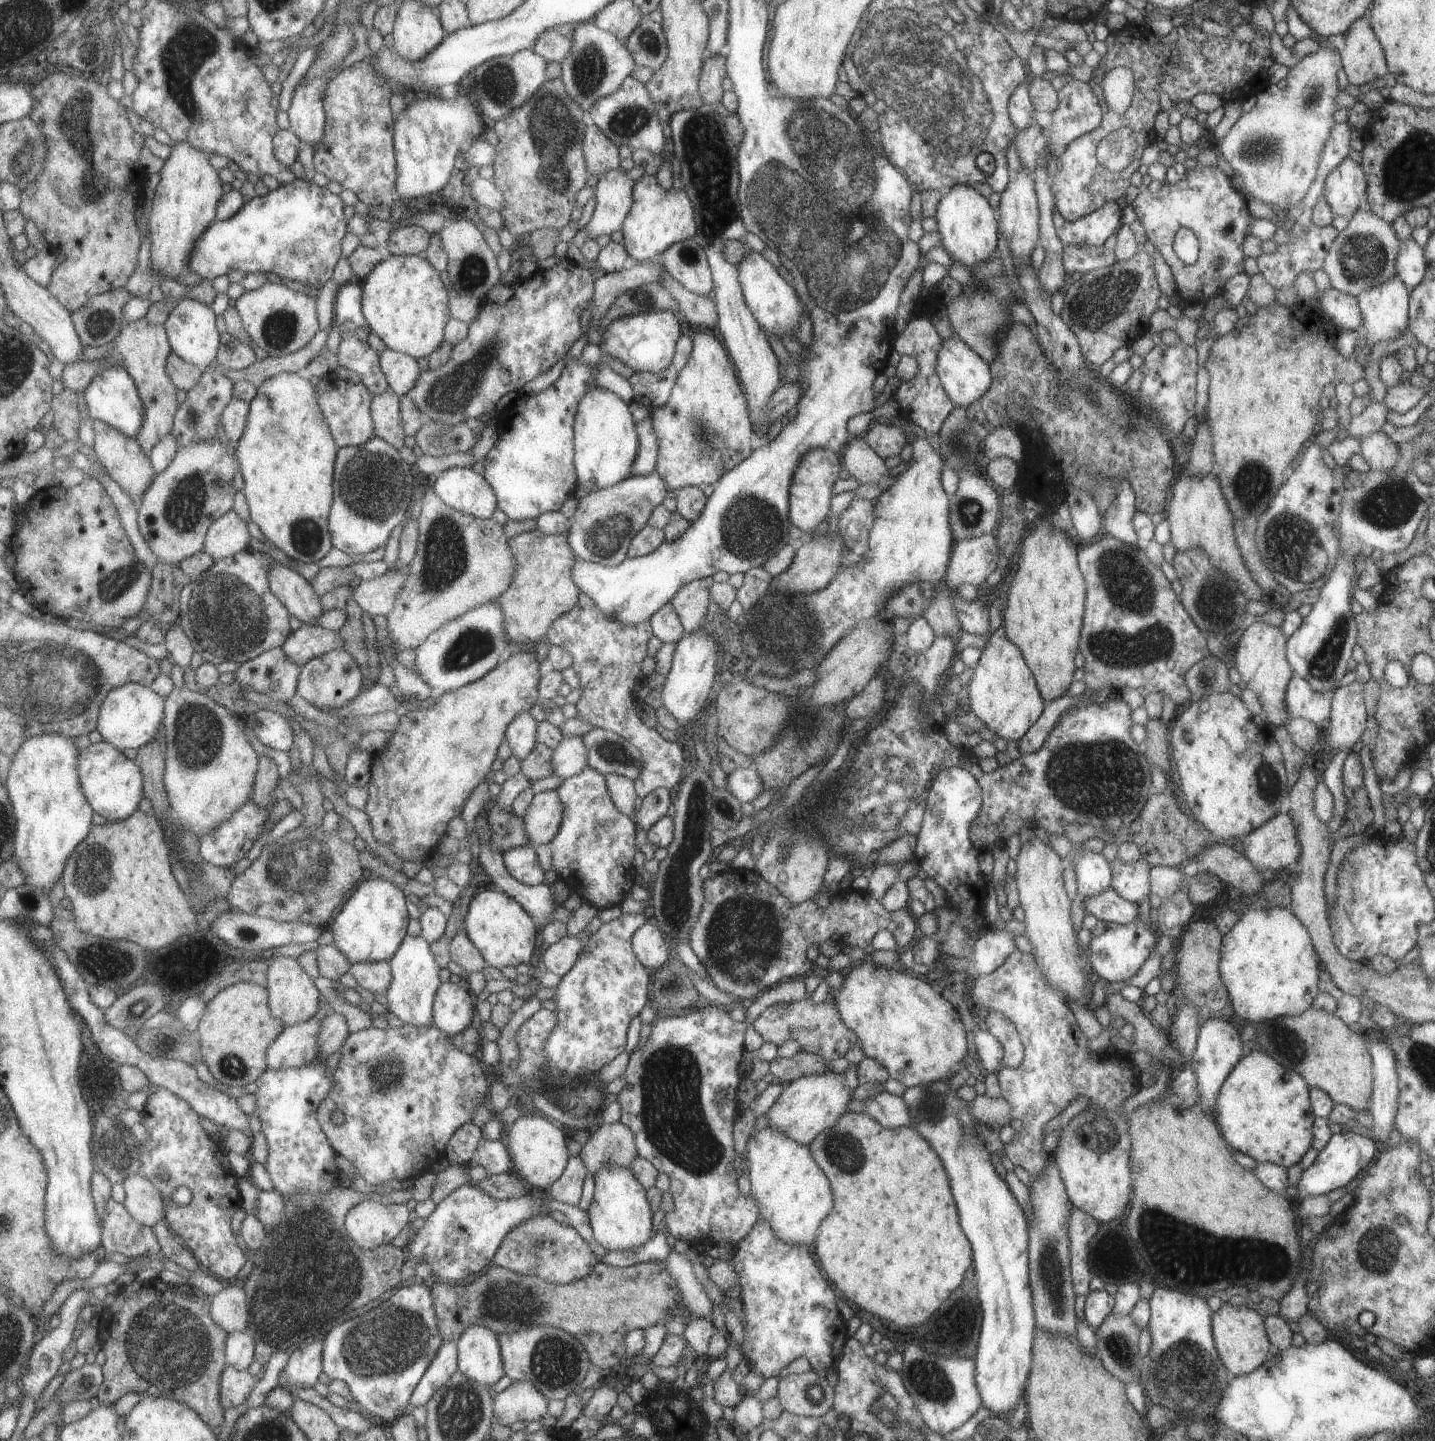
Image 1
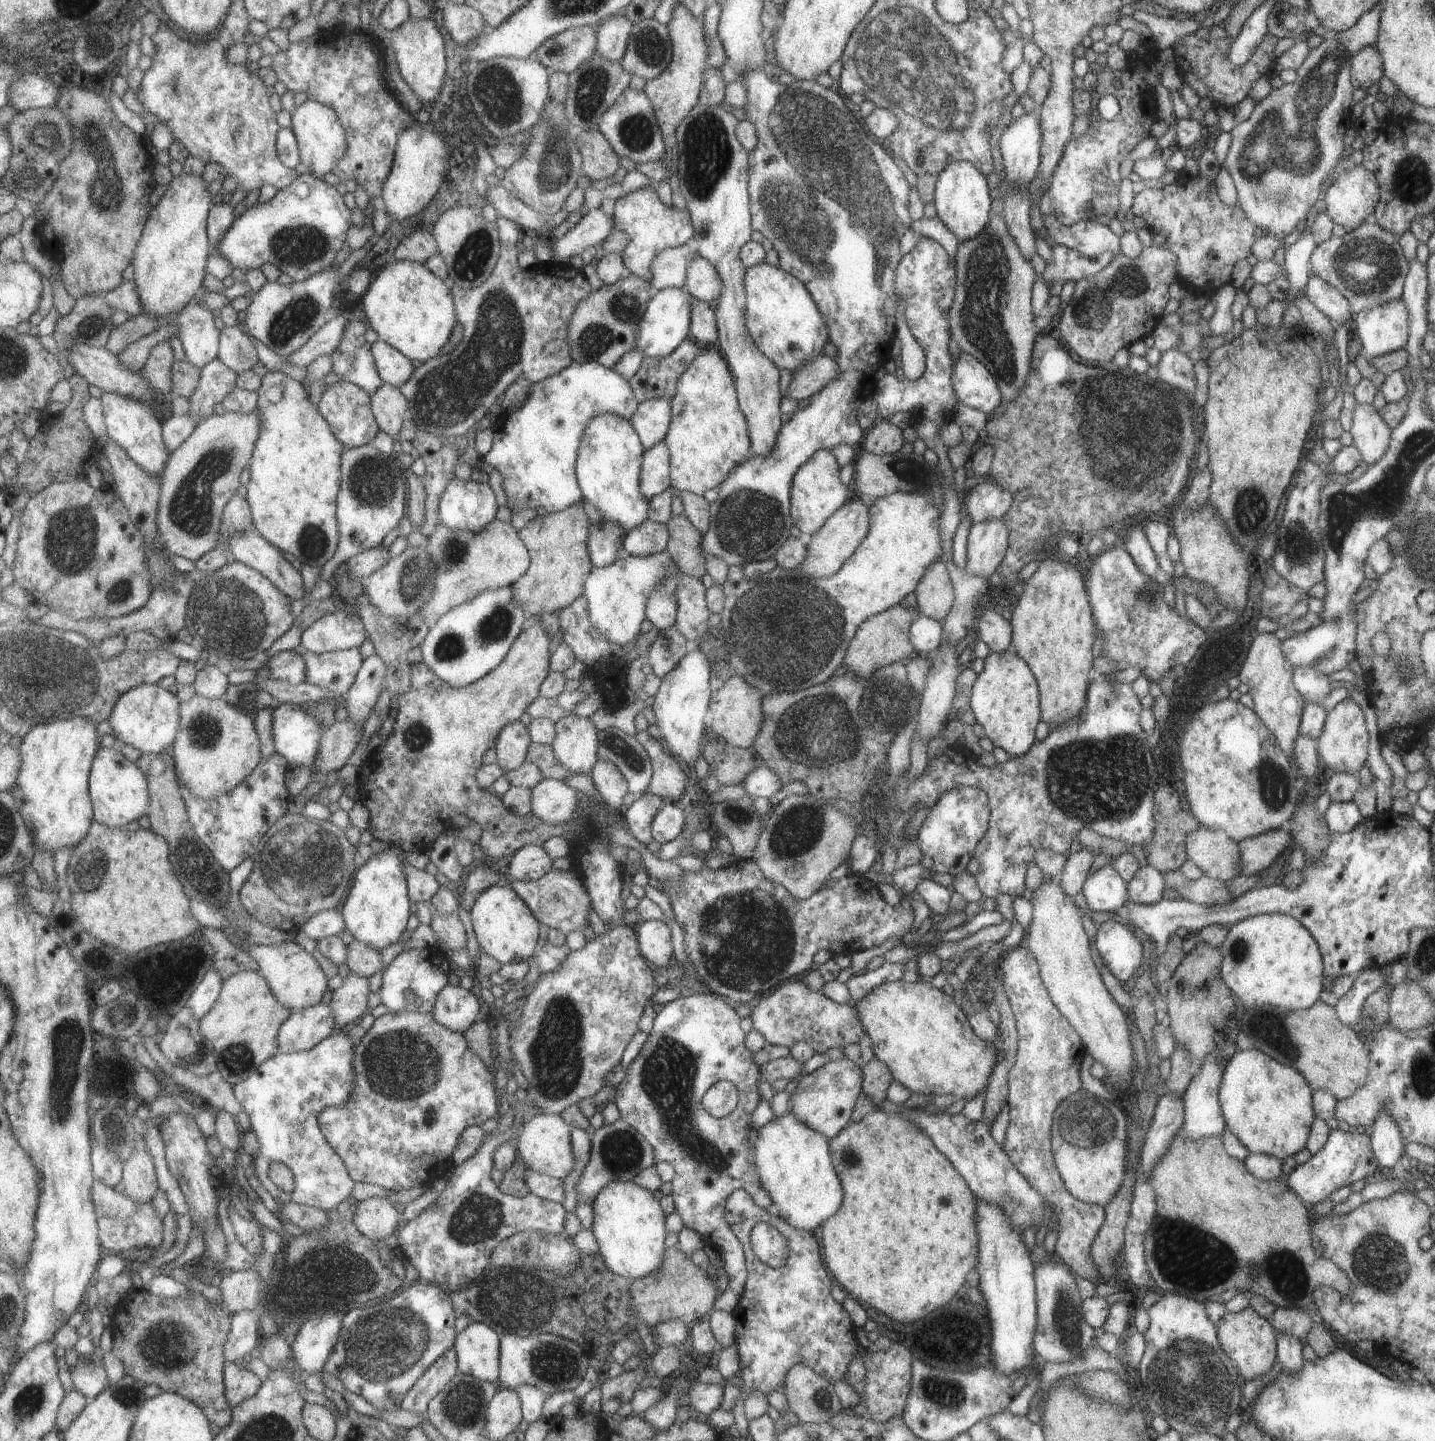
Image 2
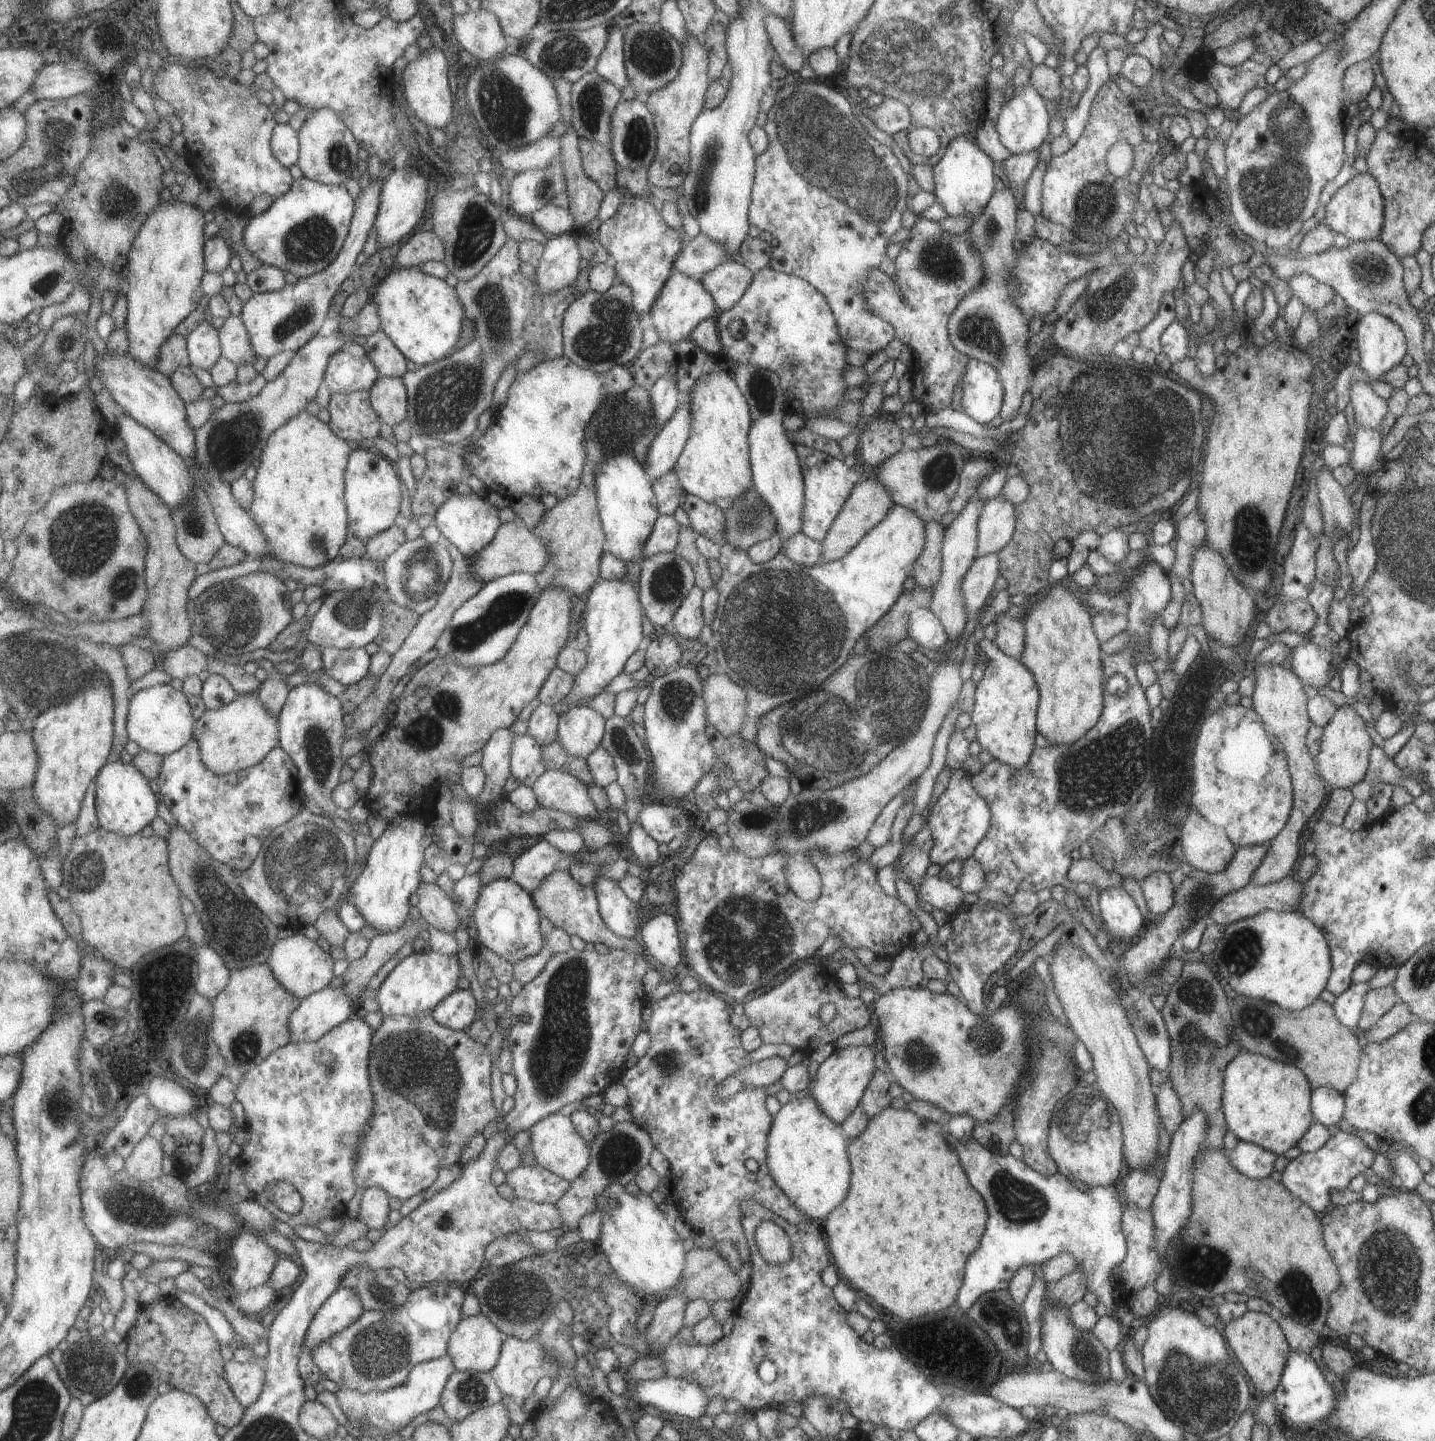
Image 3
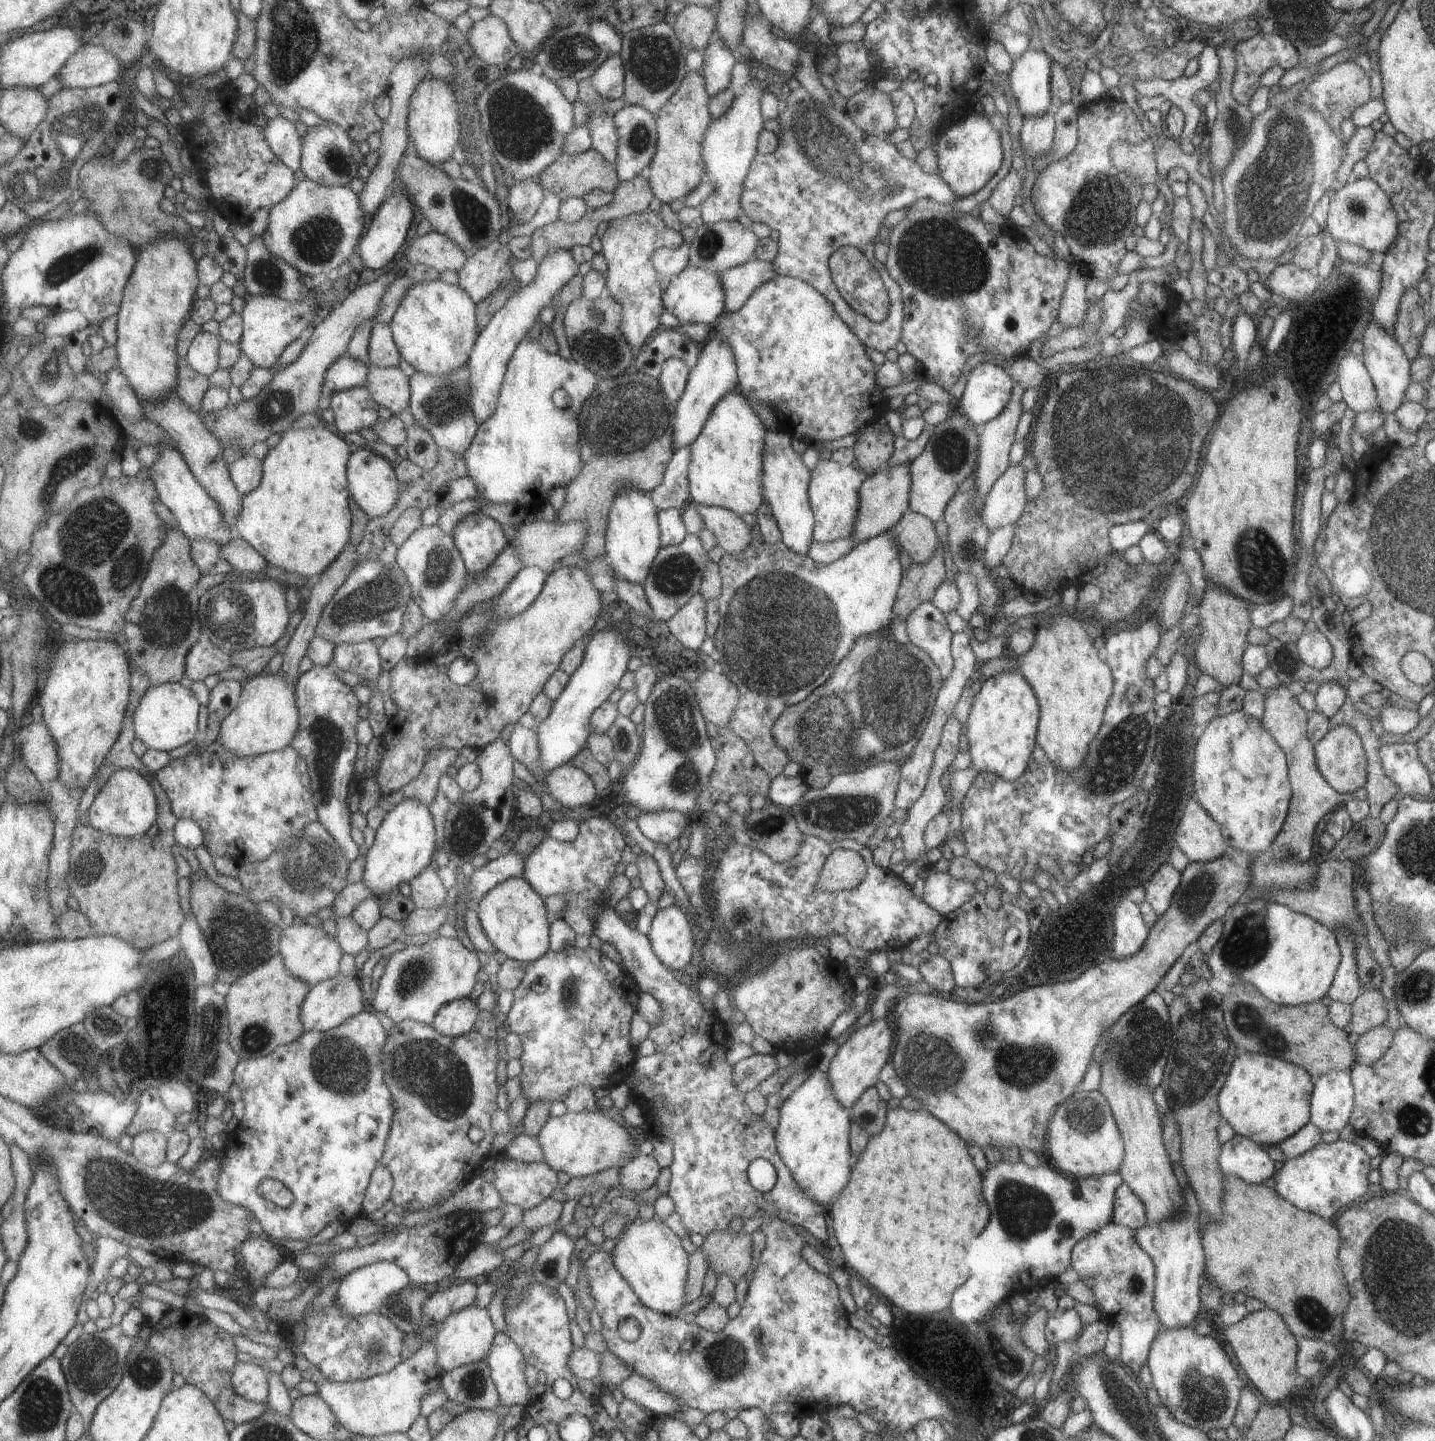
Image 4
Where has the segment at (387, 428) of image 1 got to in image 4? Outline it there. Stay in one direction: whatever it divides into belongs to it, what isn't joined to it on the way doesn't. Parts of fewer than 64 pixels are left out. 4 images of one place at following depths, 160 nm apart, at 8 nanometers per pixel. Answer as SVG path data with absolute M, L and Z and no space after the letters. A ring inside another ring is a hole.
M371 366L366 386L373 393L373 398L383 407L388 408L393 414L409 411L412 400L412 386L410 377L405 376L405 372L399 367L381 368Z

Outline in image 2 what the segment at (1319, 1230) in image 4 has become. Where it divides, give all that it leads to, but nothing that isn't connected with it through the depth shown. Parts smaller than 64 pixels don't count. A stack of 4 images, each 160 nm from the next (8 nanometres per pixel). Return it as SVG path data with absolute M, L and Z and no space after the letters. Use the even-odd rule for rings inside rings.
M1179 1130L1157 1162L1159 1164L1151 1168L1151 1176L1146 1180L1155 1192L1157 1210L1145 1232L1143 1246L1147 1270L1155 1286L1163 1292L1175 1292L1178 1296L1205 1303L1235 1288L1244 1294L1259 1295L1275 1307L1295 1308L1317 1317L1316 1288L1327 1286L1341 1292L1349 1288L1345 1274L1333 1262L1317 1256L1311 1247L1310 1208L1279 1178L1258 1180L1251 1176L1243 1161L1225 1152L1219 1135L1189 1142Z

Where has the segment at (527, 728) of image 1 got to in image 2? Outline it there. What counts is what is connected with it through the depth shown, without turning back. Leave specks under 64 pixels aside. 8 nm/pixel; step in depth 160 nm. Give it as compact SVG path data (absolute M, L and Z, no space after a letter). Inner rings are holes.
M510 721L496 739L495 758L497 768L509 772L525 761L527 746L530 744L527 728L519 721Z

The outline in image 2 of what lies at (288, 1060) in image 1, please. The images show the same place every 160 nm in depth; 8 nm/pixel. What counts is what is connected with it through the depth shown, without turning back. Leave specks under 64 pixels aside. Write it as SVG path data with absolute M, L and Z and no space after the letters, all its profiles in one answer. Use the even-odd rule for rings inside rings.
M329 1003L292 1012L279 1034L280 1053L309 1051L324 1042L337 1030L336 1018Z

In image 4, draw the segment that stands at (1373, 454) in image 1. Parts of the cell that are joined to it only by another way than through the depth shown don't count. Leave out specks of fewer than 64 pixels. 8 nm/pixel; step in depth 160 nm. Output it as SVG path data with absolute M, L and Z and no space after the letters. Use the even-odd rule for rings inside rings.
M1347 354L1338 363L1336 375L1342 401L1348 408L1355 413L1380 411L1373 383L1361 357Z

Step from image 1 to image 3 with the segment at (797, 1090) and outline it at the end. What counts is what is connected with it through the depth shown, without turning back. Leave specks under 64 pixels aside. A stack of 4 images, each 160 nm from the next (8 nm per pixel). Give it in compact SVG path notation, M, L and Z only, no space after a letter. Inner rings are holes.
M877 1044L858 1046L847 1049L835 1049L825 1061L818 1064L813 1080L808 1084L808 1096L814 1099L817 1108L826 1115L831 1122L839 1125L859 1105L859 1101L873 1071L874 1050Z

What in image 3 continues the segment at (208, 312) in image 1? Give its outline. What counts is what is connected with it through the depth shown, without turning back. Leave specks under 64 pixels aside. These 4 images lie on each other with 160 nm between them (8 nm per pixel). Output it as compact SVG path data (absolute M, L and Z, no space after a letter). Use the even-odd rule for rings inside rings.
M201 321L187 338L192 364L209 372L222 357L220 329L215 328L211 322Z

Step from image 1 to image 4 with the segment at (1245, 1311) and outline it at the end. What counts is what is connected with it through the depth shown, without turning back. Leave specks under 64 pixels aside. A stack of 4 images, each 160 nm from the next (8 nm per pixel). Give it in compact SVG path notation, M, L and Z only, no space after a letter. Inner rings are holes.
M1263 1309L1247 1313L1239 1322L1226 1326L1224 1335L1245 1376L1266 1401L1281 1400L1297 1386L1300 1380L1296 1369L1297 1345L1295 1336L1287 1328L1280 1314Z

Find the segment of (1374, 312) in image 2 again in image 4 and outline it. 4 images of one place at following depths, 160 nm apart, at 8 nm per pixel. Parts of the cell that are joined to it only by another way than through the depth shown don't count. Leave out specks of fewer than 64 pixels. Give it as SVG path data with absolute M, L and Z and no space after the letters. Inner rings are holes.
M1375 321L1367 323L1361 342L1362 363L1373 383L1378 407L1383 414L1392 413L1403 402L1405 387L1410 382L1410 362L1392 333L1378 327Z

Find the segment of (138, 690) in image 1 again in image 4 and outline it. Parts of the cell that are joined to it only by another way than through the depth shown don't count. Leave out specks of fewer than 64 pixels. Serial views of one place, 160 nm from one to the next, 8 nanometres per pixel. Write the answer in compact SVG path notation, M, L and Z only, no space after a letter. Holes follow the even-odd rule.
M179 683L153 685L146 692L134 716L136 738L146 742L149 748L167 753L179 746L185 746L191 740L199 740L199 708L201 702L190 688Z

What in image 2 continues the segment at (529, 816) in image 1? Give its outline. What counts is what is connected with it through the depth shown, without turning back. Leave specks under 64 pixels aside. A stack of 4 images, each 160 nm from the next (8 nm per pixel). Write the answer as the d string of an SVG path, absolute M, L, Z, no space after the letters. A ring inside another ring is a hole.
M542 778L530 791L530 814L547 824L563 824L572 819L579 806L577 791L564 781Z

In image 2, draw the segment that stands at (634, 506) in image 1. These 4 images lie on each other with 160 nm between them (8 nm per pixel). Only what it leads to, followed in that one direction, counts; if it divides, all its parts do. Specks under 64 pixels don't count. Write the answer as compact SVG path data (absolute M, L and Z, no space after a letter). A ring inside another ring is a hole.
M659 440L649 450L643 451L639 474L639 490L645 498L651 499L670 488L669 452L665 442ZM601 518L599 526L589 526L587 538L587 554L592 567L602 568L615 562L622 554L622 541L626 536L621 526L615 526Z

